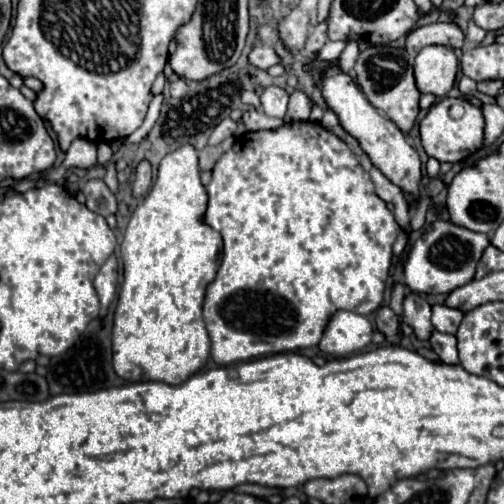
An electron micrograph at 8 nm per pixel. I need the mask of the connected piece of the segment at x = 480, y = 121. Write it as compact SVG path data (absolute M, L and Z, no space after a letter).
M442 98L438 100L420 122L420 138L424 152L436 158L440 164L458 164L472 152L468 148L482 148L484 140L484 114L480 106L466 102L464 98Z

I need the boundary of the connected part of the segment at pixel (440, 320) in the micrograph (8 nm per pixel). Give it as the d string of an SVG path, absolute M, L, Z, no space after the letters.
M444 304L432 308L432 324L438 332L444 332L444 334L456 334L456 328L460 326L462 316L464 314L460 310L448 308Z

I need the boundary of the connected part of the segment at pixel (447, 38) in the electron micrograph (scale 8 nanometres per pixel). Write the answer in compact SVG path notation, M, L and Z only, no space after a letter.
M436 22L412 30L406 36L406 50L410 56L416 56L424 46L432 46L432 44L460 50L464 48L464 42L466 36L456 22Z

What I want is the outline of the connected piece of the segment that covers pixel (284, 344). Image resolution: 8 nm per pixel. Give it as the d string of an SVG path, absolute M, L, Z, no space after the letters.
M310 120L290 122L276 130L258 130L258 132L246 132L238 136L234 146L218 158L212 170L212 180L206 186L206 192L208 192L208 206L204 212L204 224L218 230L224 240L220 268L216 272L216 278L206 286L206 298L204 298L204 322L212 340L212 360L216 364L228 366L234 362L252 360L252 358L260 358L268 354L318 346L320 336L324 334L324 328L328 326L328 320L338 310L352 312L366 300L366 296L372 296L372 294L378 294L378 304L374 304L374 310L380 308L384 284L392 264L392 244L398 238L400 228L394 220L394 214L388 210L386 202L376 196L370 174L360 166L360 158L320 122L310 122Z

